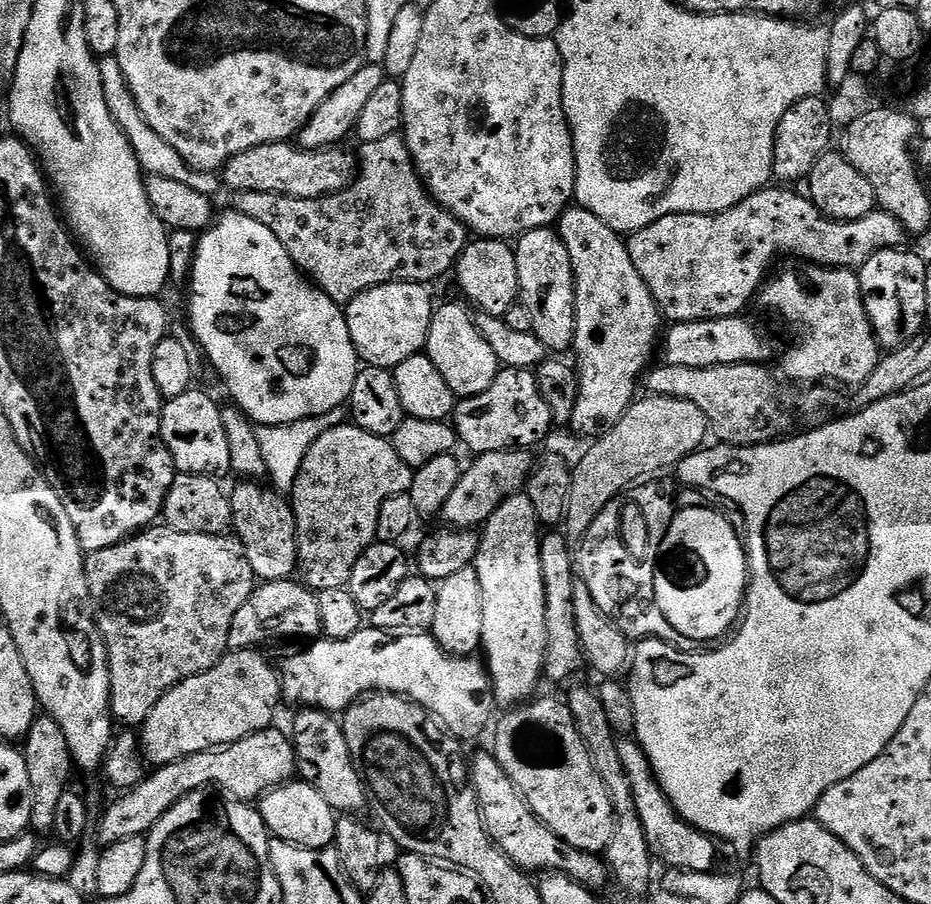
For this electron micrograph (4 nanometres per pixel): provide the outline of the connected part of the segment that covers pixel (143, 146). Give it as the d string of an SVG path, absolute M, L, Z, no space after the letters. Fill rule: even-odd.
M103 57L100 60L100 73L103 78L103 93L106 94L106 104L110 109L111 116L115 118L115 121L118 122L120 128L126 134L139 160L141 169L147 175L158 176L163 180L185 183L186 186L193 187L200 194L206 194L213 198L217 197L217 193L223 189L221 177L214 172L194 171L168 142L150 129L149 124L145 121L145 116L141 114L137 103L134 102L133 94L128 89L125 75L122 74L121 66L115 57Z

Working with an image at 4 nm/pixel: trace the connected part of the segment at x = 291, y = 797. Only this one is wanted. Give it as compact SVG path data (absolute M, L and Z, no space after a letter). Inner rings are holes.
M293 779L265 792L258 801L258 811L264 819L264 827L277 840L303 848L331 848L335 845L338 814L330 802L318 794L316 787L304 783L303 779Z

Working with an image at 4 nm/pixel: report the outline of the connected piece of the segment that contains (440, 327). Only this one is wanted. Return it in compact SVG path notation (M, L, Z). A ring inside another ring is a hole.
M463 303L460 304L444 304L441 308L439 305L433 311L426 349L430 362L438 366L438 374L442 374L442 379L450 385L450 390L454 390L457 398L477 396L482 394L482 390L490 390L502 367L490 342L482 338L473 313Z

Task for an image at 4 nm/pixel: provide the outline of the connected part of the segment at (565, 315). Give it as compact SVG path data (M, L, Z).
M555 227L530 230L514 244L518 262L520 300L534 318L532 333L552 354L564 354L576 343L576 283L570 250Z

